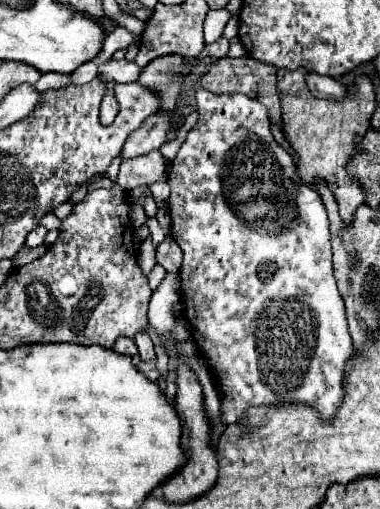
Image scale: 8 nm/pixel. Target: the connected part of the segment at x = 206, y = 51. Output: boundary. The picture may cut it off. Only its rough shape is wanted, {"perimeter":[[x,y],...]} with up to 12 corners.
{"perimeter":[[221,36],[203,48],[203,56],[223,58],[229,50],[229,40]]}

